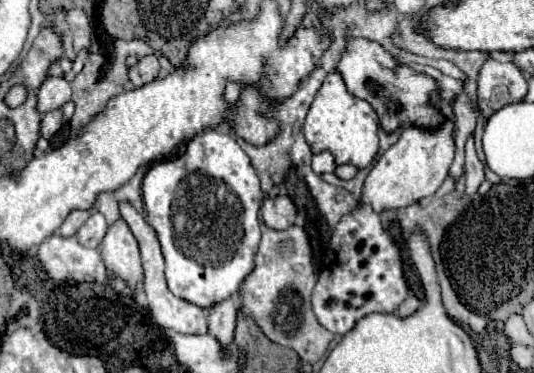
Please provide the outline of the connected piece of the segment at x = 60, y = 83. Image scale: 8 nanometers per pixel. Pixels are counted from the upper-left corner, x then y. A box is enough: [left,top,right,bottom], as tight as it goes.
[37,76,71,114]

